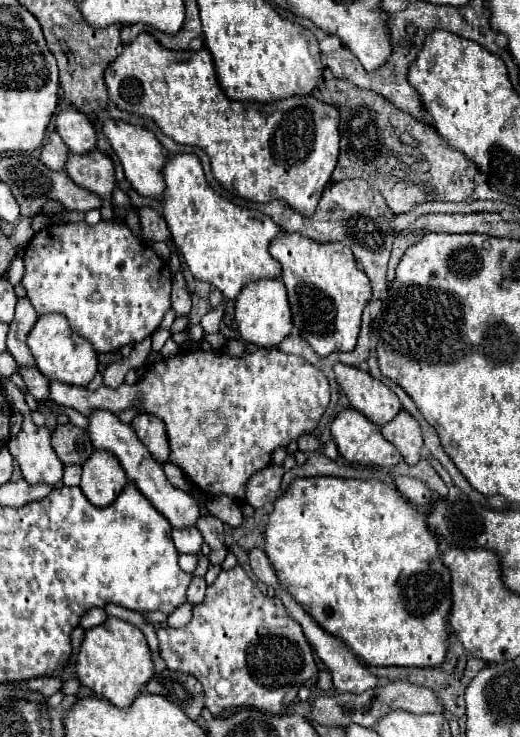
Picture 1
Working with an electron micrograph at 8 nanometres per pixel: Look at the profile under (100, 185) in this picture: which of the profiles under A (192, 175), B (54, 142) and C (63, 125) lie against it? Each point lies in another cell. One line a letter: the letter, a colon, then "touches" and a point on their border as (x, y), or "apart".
A: apart
B: touches (66, 161)
C: touches (83, 153)

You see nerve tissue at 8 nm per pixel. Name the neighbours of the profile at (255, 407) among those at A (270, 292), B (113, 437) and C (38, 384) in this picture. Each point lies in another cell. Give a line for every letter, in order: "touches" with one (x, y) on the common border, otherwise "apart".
A: touches (268, 348)
B: touches (103, 409)
C: touches (49, 390)

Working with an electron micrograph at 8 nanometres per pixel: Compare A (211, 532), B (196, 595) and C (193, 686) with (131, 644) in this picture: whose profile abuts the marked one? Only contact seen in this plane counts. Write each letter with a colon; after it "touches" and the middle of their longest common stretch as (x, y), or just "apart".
A: apart
B: apart
C: touches (147, 683)

